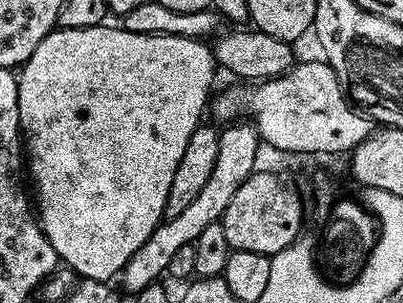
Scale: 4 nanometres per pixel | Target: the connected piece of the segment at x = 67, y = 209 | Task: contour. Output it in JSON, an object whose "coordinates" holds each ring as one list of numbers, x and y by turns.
{"coordinates":[[119,26,107,27,59,28,49,33,41,42,41,46,33,50,27,63,22,65,17,79,19,126,22,139,25,141,25,160,26,163,27,160,31,163,31,180,35,183,33,196,37,201,37,219,64,265,67,263,73,271,80,272,78,275,82,279,110,281,111,276,118,277,122,273,125,262,129,262,129,258,133,258,133,254,141,250,149,234,153,234,153,230,163,220,165,198,169,198,173,174,177,174,177,165,181,163,181,157,185,154,185,146,189,146,189,138,193,138,193,130,199,128,208,111,209,101,217,84,217,65,214,51,208,45,206,48,203,45,206,43,202,39,190,40,184,36,138,36,132,32,124,32]]}

